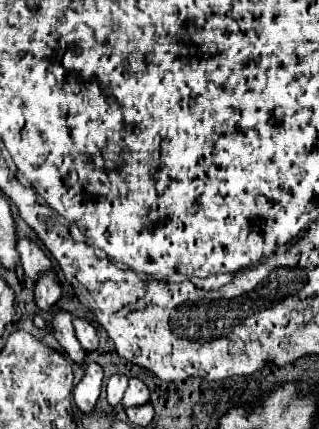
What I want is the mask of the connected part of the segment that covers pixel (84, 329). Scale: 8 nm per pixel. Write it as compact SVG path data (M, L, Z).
M73 318L73 326L75 326L75 334L77 334L77 340L81 342L83 350L85 350L85 352L97 350L99 338L97 338L97 334L95 334L95 328L93 328L89 322L81 320L81 318Z

